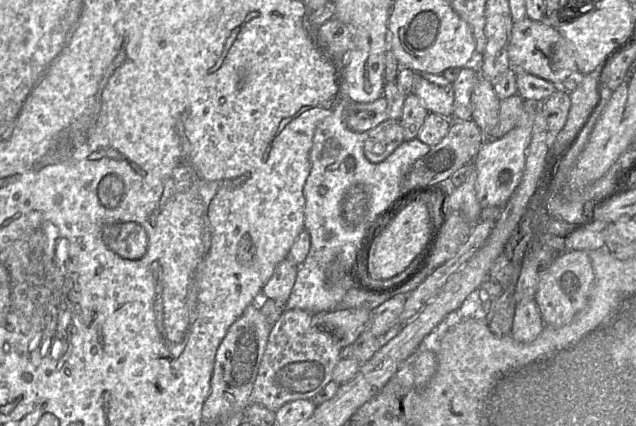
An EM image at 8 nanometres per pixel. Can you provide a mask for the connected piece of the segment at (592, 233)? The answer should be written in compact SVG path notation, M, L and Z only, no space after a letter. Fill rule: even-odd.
M592 220L578 226L566 237L565 251L581 250L590 252L606 247L605 231L608 222Z

